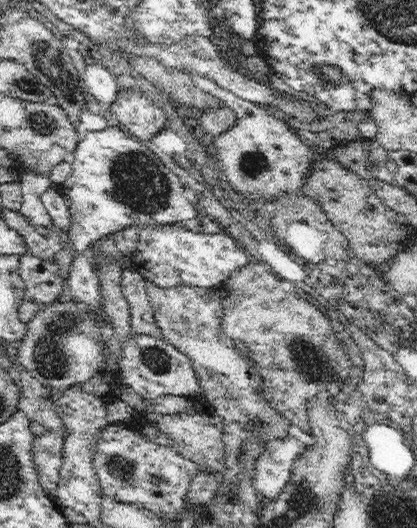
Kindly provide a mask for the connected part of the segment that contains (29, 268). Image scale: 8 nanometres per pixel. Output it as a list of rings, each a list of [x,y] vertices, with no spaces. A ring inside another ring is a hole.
[[[30,251],[21,257],[18,273],[23,281],[24,297],[35,304],[52,304],[63,291],[63,281],[56,267],[32,257]]]

